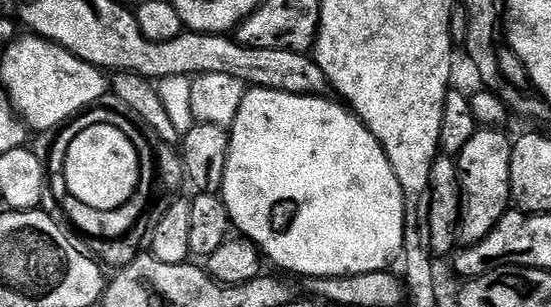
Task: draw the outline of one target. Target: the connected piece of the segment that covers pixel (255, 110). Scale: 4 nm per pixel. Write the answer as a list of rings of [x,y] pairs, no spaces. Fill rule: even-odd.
[[[250,88],[246,92],[243,103],[239,107],[239,115],[235,115],[229,129],[229,154],[227,155],[227,171],[221,184],[220,196],[225,199],[225,206],[233,220],[233,229],[242,238],[248,239],[269,257],[281,269],[289,273],[302,273],[302,278],[311,277],[346,277],[379,271],[388,266],[393,256],[398,256],[403,247],[405,234],[405,192],[399,187],[399,179],[395,179],[395,171],[391,171],[391,163],[383,151],[383,147],[367,131],[365,124],[344,104],[336,100],[328,101],[325,95],[306,95],[300,97],[294,93],[280,93],[270,89]]]

